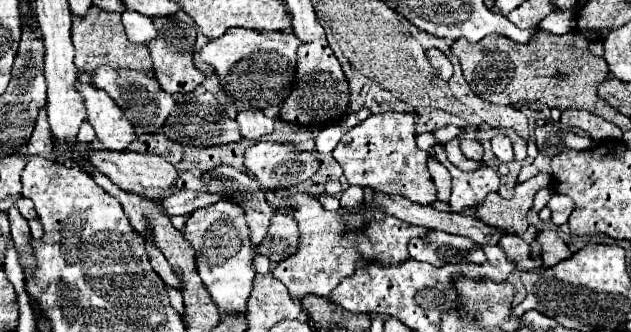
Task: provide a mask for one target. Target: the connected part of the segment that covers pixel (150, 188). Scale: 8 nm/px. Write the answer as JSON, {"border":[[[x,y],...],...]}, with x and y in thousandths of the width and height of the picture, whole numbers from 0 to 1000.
{"border":[[[155,449],[146,455],[139,467],[139,491],[155,509],[158,521],[165,521],[177,551],[184,551],[190,569],[235,593],[235,599],[250,599],[250,593],[263,593],[279,551],[279,509],[250,467],[238,467],[238,461],[216,461],[216,455],[171,455],[171,449]]]}

